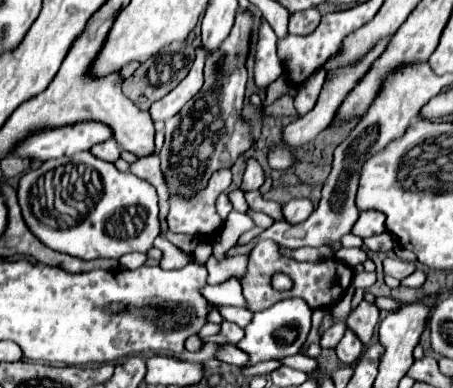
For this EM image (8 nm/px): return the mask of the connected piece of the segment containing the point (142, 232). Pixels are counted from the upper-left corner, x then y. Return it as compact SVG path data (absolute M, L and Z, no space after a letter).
M90 151L78 153L76 163L96 169L100 179L102 179L102 195L96 201L96 205L88 211L88 215L80 223L76 223L72 227L66 227L66 229L54 229L54 227L48 227L44 223L40 223L32 215L32 209L30 209L30 189L32 189L32 185L36 185L38 177L44 175L46 163L54 163L54 165L50 165L50 170L54 170L59 166L59 159L45 161L38 169L26 171L20 177L20 183L18 183L18 203L20 203L20 209L22 209L22 215L24 215L24 223L28 223L28 229L46 247L50 247L54 251L60 251L60 253L68 253L68 255L78 257L82 261L90 261L90 259L96 259L96 257L120 259L126 253L132 253L132 251L146 253L152 247L154 239L160 235L156 189L148 181L144 181L144 179L140 179L132 173L120 173L112 163L100 161Z

